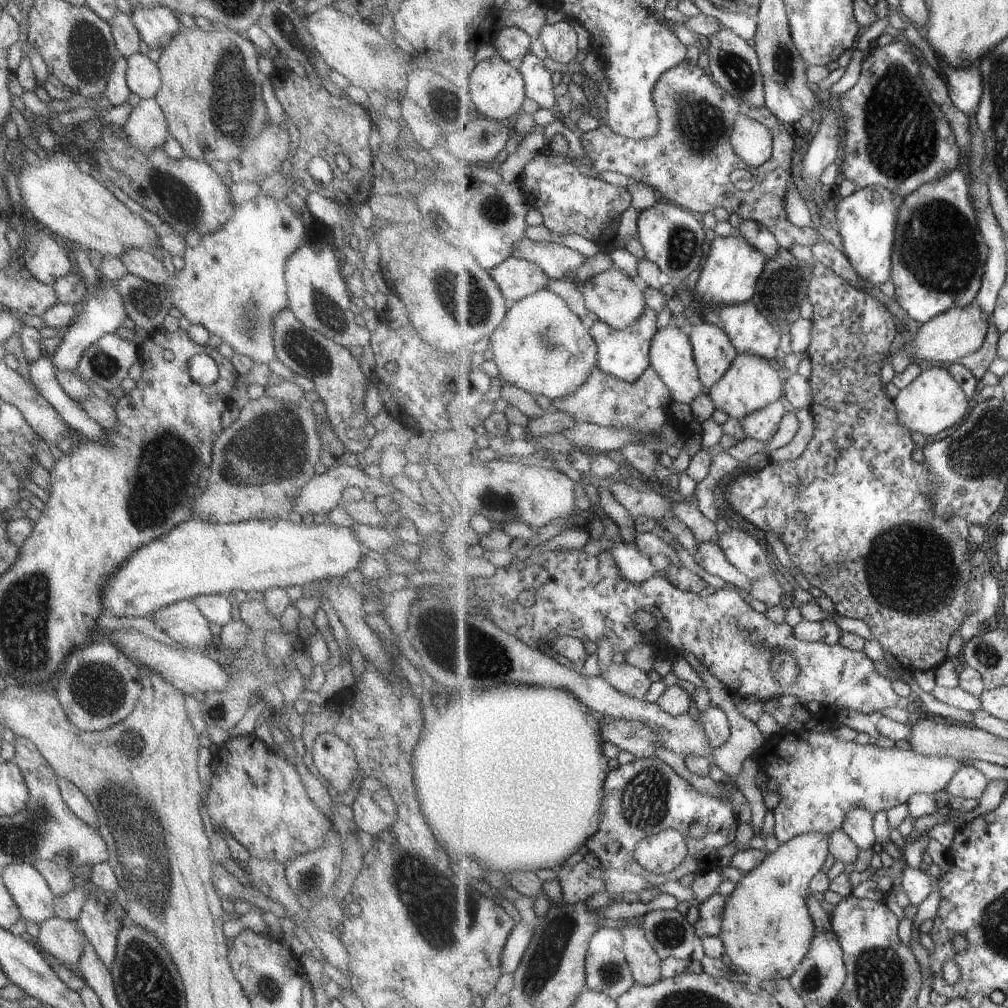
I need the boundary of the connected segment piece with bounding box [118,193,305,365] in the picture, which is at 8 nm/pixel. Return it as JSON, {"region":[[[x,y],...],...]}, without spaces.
{"region":[[[260,193],[235,207],[233,214],[219,230],[203,234],[198,246],[186,245],[182,256],[185,264],[173,276],[163,267],[162,259],[156,260],[143,248],[127,248],[118,259],[125,266],[127,273],[167,290],[170,304],[177,308],[181,317],[187,319],[191,325],[199,324],[209,334],[221,338],[221,343],[224,342],[233,354],[238,353],[240,357],[248,358],[253,363],[267,365],[275,359],[271,340],[271,318],[275,312],[287,307],[283,266],[287,256],[305,242],[305,230],[298,212],[299,210],[289,208],[286,202],[278,202]]]}

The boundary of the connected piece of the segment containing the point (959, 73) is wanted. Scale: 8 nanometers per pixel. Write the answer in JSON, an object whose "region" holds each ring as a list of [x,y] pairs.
{"region":[[[940,62],[942,75],[947,83],[949,96],[954,106],[963,111],[965,116],[973,118],[983,97],[983,74],[977,64],[953,68],[947,62]]]}

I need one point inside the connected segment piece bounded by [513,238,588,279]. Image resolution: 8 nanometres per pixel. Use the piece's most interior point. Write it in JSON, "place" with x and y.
{"place":[558,261]}

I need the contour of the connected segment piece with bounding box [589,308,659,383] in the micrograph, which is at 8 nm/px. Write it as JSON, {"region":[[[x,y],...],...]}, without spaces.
{"region":[[[647,308],[646,312],[631,327],[615,330],[606,322],[597,319],[589,329],[594,340],[598,342],[598,366],[619,380],[635,383],[651,367],[650,351],[652,341],[658,334],[657,314]]]}

